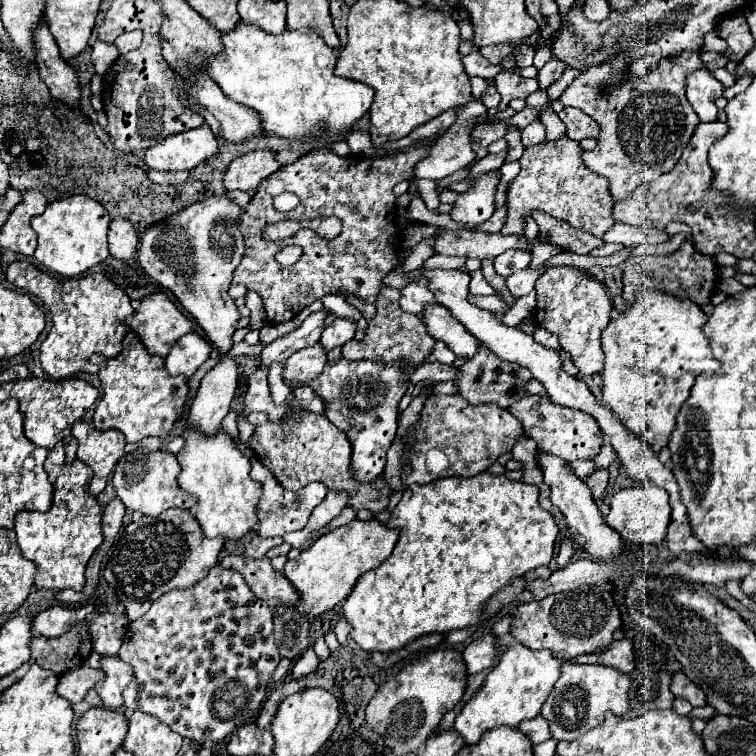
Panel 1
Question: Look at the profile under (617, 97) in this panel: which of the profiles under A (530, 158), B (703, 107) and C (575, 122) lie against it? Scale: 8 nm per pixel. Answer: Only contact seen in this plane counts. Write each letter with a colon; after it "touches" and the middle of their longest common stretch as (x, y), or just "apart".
A: touches (599, 175)
B: touches (686, 93)
C: touches (587, 115)

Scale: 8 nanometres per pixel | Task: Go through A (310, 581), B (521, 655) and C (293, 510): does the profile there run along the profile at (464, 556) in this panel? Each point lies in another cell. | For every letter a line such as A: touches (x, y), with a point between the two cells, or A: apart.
A: touches (380, 563)
B: apart
C: apart

